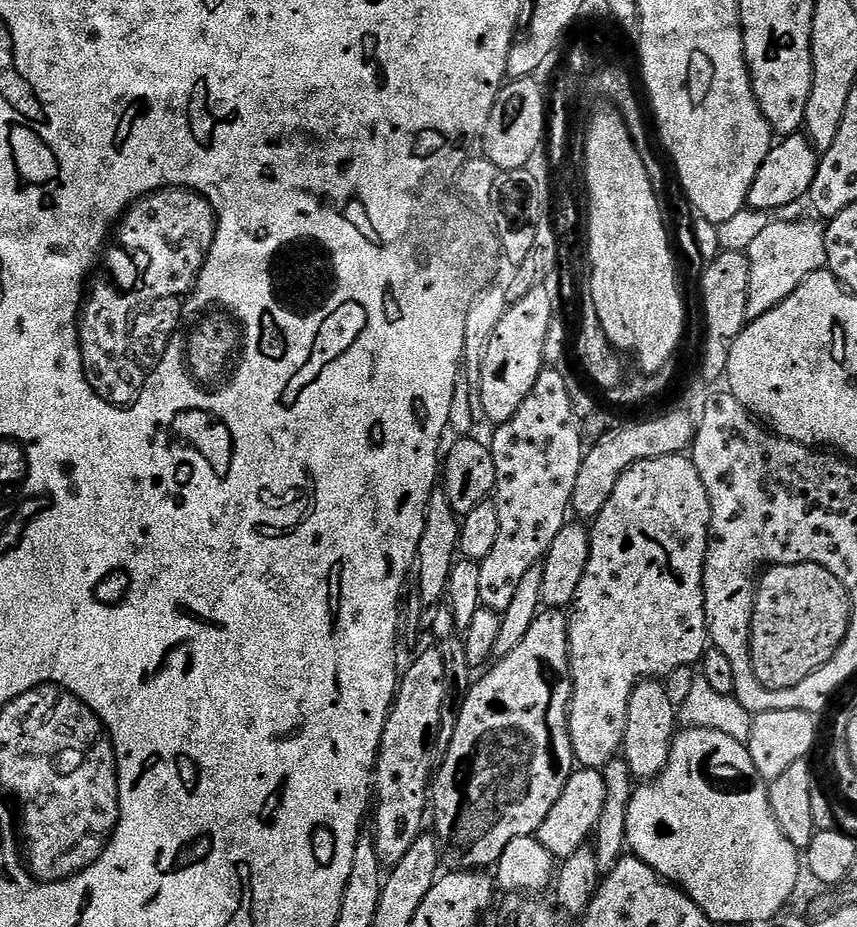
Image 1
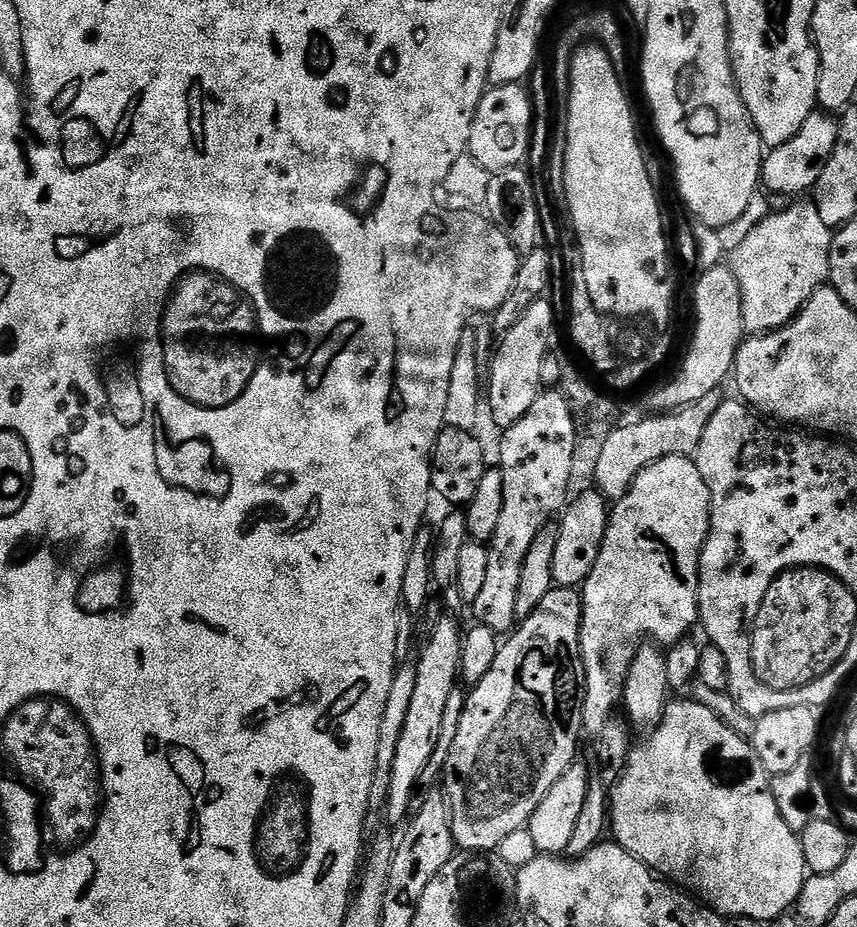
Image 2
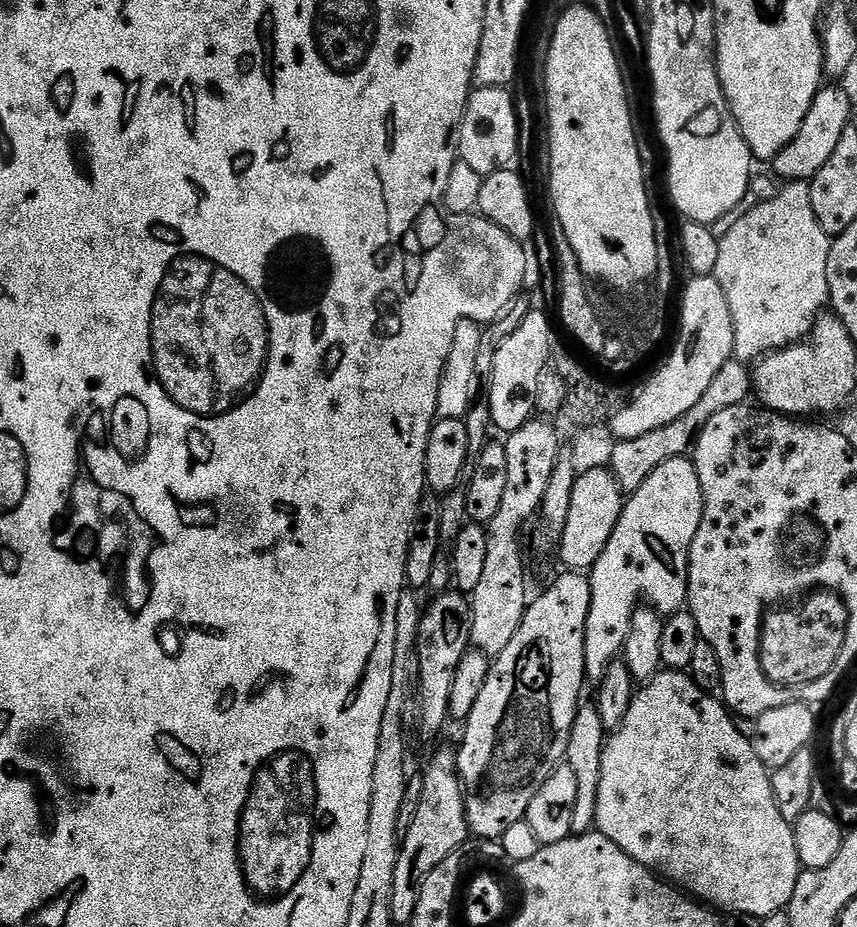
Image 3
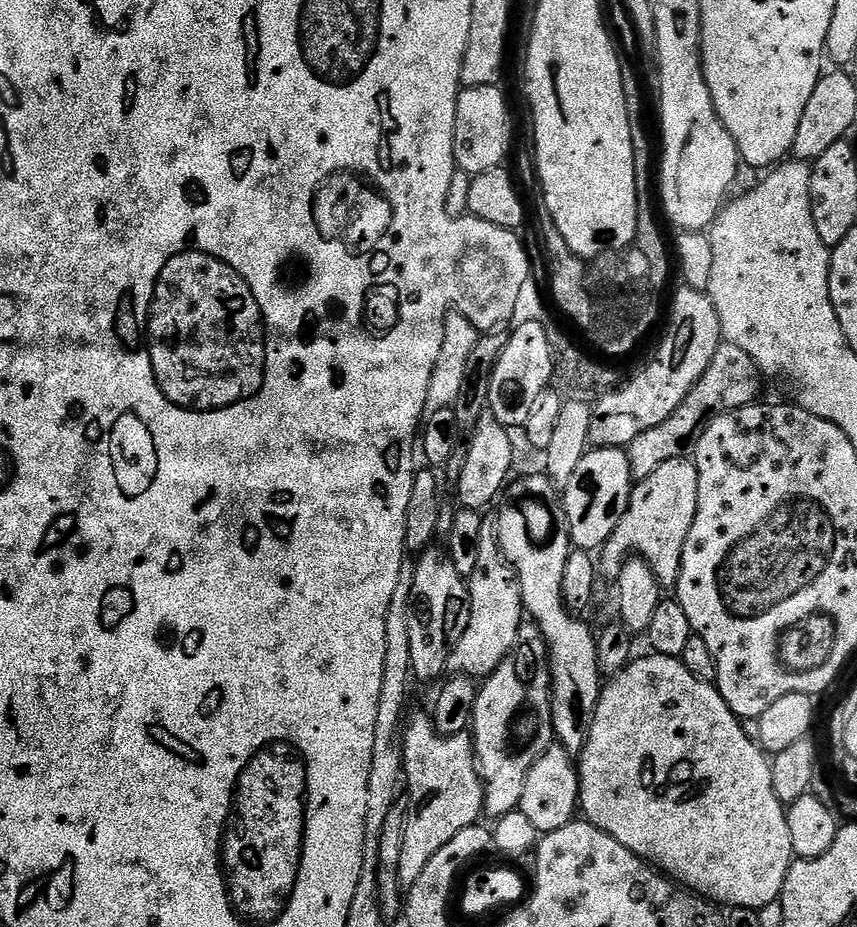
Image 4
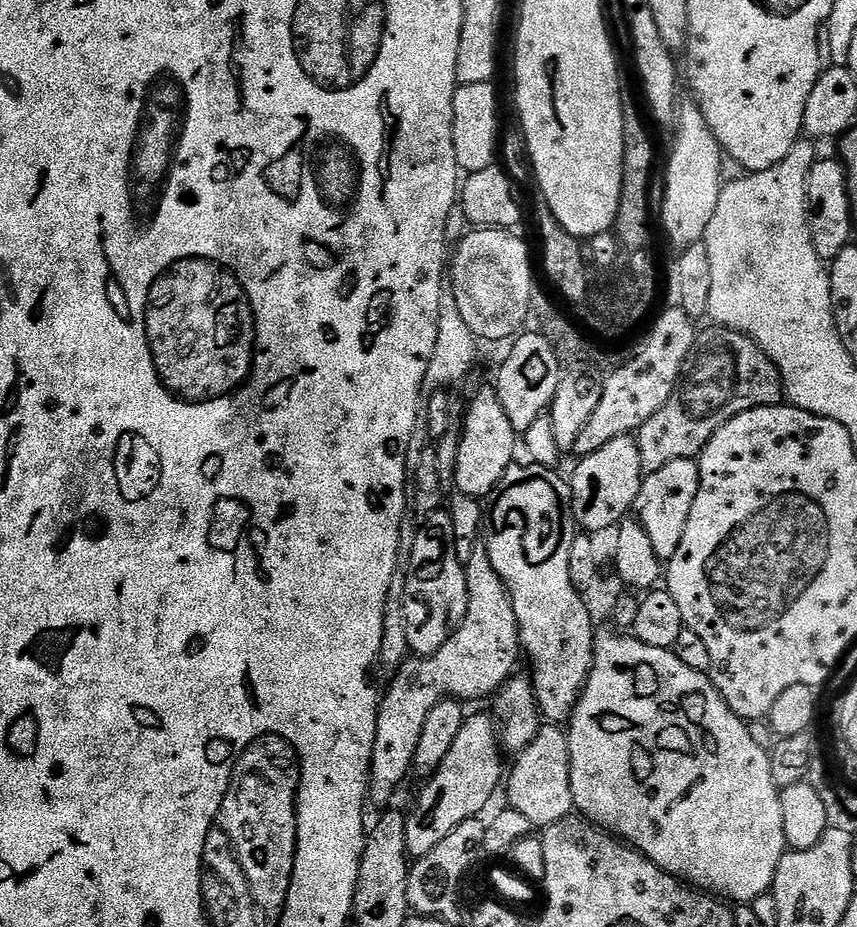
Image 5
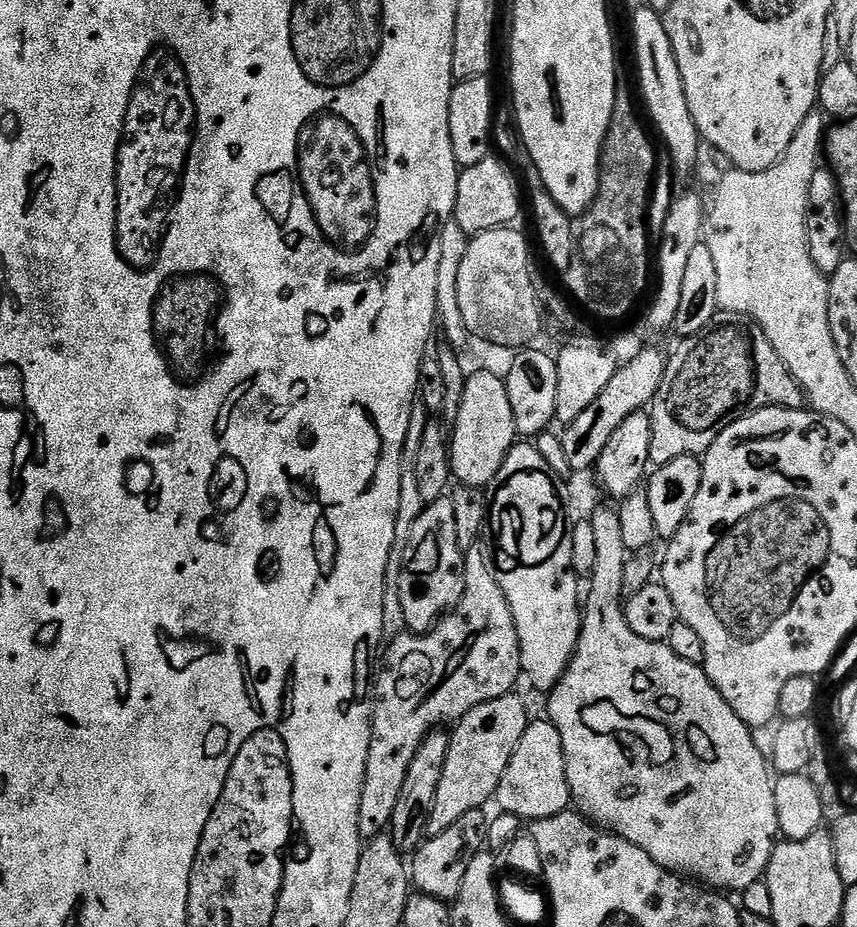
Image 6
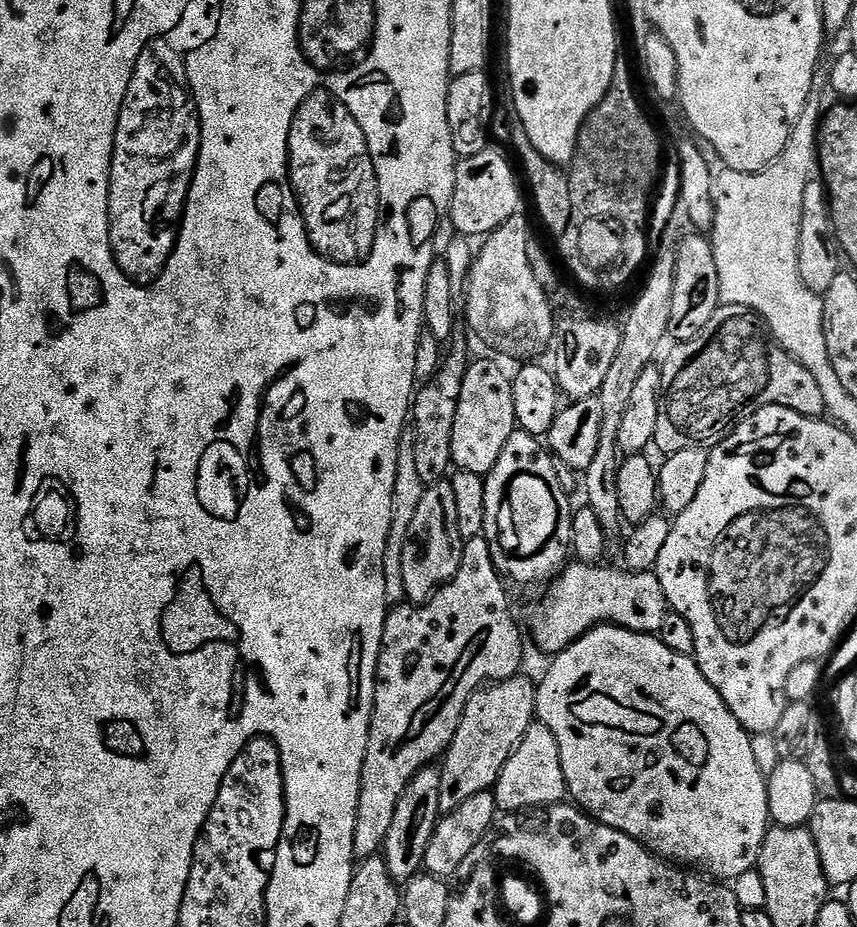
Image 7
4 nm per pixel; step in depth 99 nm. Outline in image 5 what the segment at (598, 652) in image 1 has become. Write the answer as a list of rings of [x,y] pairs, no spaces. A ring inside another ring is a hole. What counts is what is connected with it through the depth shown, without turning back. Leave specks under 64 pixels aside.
[[[695,459],[666,462],[662,470],[654,470],[645,475],[636,499],[634,516],[646,530],[650,542],[654,545],[654,554],[658,554],[661,562],[674,558],[674,550],[678,550],[682,542],[686,522],[690,522],[694,498],[698,498],[699,485],[700,466]]]

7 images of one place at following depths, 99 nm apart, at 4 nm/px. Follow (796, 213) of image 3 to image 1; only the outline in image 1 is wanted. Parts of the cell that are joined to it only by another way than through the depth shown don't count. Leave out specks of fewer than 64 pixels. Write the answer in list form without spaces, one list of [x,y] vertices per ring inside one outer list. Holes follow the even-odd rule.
[[[773,219],[746,247],[750,262],[750,290],[748,291],[748,314],[755,318],[774,310],[812,272],[823,272],[828,267],[824,228],[811,224],[811,219],[784,222]]]

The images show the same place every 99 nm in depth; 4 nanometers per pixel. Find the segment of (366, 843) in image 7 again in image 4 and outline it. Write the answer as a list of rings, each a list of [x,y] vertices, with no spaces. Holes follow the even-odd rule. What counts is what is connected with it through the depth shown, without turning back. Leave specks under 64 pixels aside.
[[[486,522],[482,526],[478,562],[474,566],[474,574],[467,577],[466,583],[470,594],[470,622],[466,626],[466,634],[462,634],[458,646],[454,646],[448,667],[456,674],[487,678],[512,653],[518,630],[526,616],[520,583],[511,562],[504,557],[504,551],[500,548],[495,523]]]

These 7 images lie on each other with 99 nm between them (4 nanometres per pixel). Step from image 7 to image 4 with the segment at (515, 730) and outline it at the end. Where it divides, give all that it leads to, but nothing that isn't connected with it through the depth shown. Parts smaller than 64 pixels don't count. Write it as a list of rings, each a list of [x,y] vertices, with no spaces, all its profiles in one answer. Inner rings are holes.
[[[427,711],[407,713],[402,724],[402,747],[404,750],[404,775],[406,792],[406,815],[404,818],[404,837],[402,838],[402,859],[398,862],[400,883],[410,886],[418,882],[422,869],[430,863],[430,858],[450,842],[462,830],[477,823],[485,815],[484,783],[480,781],[480,772],[476,769],[476,747],[472,744],[468,732],[459,732],[453,736],[442,736],[432,725],[431,715]]]

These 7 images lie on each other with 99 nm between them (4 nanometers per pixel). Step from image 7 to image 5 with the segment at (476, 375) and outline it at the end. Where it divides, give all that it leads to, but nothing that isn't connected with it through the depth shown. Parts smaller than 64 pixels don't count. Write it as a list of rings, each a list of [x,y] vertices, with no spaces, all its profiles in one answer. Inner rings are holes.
[[[482,386],[470,397],[462,421],[463,434],[458,446],[458,466],[456,467],[456,492],[477,498],[491,497],[498,486],[502,474],[517,459],[518,433],[510,426],[506,410],[498,398],[495,387]]]

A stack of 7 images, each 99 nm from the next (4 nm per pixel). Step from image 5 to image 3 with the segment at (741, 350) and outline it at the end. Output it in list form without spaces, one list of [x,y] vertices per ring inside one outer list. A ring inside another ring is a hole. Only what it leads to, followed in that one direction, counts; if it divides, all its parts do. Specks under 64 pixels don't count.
[[[735,358],[728,360],[722,370],[718,370],[714,382],[706,389],[706,394],[702,394],[695,406],[686,410],[678,422],[670,422],[670,426],[661,426],[658,430],[650,430],[650,434],[642,434],[642,438],[633,440],[616,440],[614,443],[614,454],[610,471],[612,477],[620,484],[620,491],[625,494],[631,494],[658,470],[662,462],[670,462],[679,456],[687,457],[696,447],[696,439],[700,437],[700,432],[714,418],[714,414],[722,414],[722,410],[730,410],[734,406],[745,403],[753,391],[752,373],[747,363],[741,362]]]

